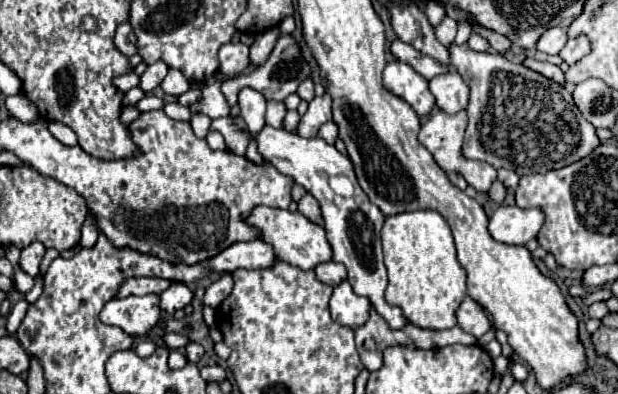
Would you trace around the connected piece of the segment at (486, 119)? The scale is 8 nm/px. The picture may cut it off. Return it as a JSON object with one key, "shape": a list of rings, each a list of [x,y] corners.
{"shape":[[[451,44],[449,52],[451,52],[451,62],[455,70],[471,88],[469,106],[467,106],[469,126],[463,142],[463,154],[467,158],[485,160],[495,168],[515,170],[519,176],[525,176],[525,174],[547,172],[547,170],[573,164],[589,156],[599,146],[595,128],[579,114],[579,108],[575,106],[565,86],[551,82],[549,78],[525,68],[523,64],[513,64],[501,54],[487,54],[487,52],[479,54],[469,50],[467,46],[457,46],[457,44]]]}

